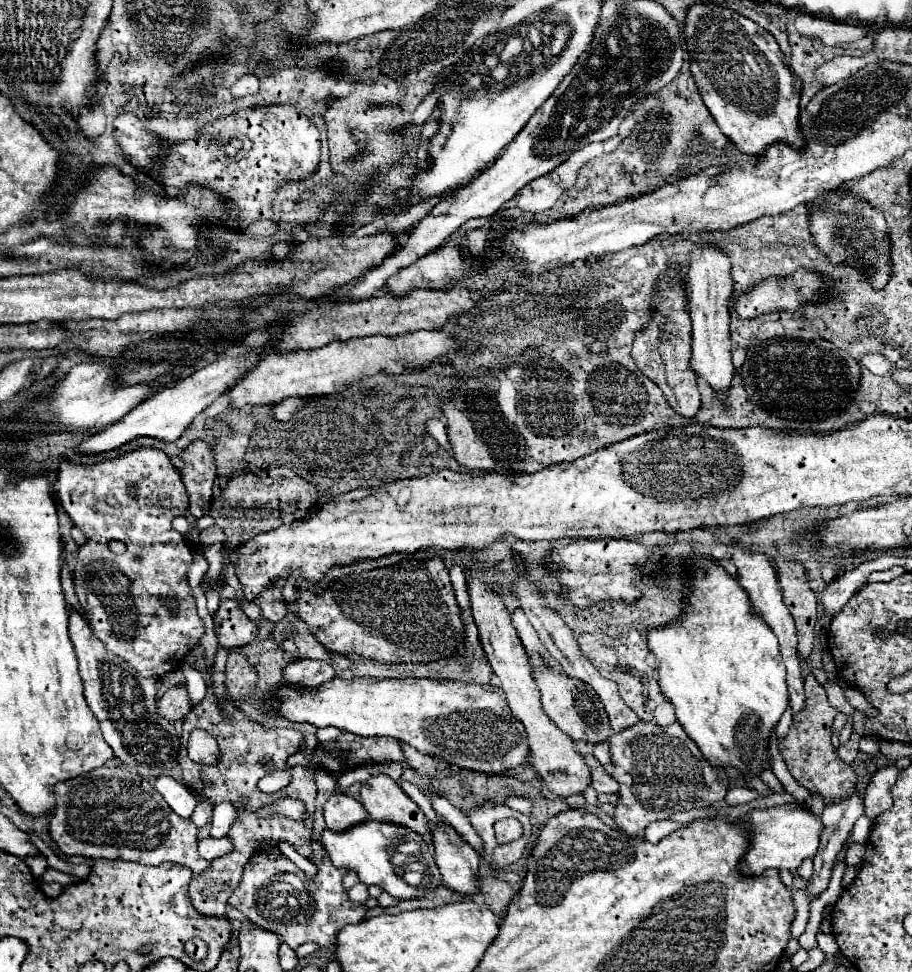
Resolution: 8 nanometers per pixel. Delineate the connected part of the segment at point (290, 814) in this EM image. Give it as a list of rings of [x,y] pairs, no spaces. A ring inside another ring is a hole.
[[[282,797],[282,799],[276,799],[274,803],[268,803],[268,805],[260,807],[256,811],[256,815],[260,819],[264,819],[264,817],[288,817],[292,821],[302,823],[304,815],[306,815],[306,805],[300,799]]]

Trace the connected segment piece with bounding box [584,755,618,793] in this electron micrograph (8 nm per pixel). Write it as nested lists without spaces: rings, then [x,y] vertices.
[[[584,755],[586,765],[590,767],[590,775],[592,775],[592,787],[596,789],[596,793],[618,793],[618,783],[616,779],[612,779],[604,767],[598,763],[598,759],[594,755]]]

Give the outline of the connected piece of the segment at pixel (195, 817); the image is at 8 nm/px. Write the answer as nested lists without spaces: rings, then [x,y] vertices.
[[[200,799],[194,813],[192,813],[192,821],[198,825],[198,827],[204,827],[212,817],[212,805],[206,801],[206,799]]]

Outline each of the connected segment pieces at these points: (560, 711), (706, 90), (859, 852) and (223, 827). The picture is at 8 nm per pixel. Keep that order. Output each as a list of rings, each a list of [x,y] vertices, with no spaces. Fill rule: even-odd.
[[[544,661],[542,669],[534,667],[532,677],[542,695],[542,709],[558,729],[562,729],[572,739],[584,739],[588,743],[608,741],[610,731],[612,731],[608,715],[606,715],[604,705],[600,703],[596,691],[592,687],[588,687],[588,683],[582,683],[580,679],[572,679],[572,677],[560,673],[558,669],[550,667],[548,661]]]
[[[696,3],[686,13],[686,23],[682,31],[686,39],[686,51],[690,55],[690,73],[698,85],[700,97],[714,117],[720,131],[734,141],[734,145],[742,153],[760,155],[766,145],[776,141],[786,141],[794,149],[804,145],[802,135],[798,131],[798,113],[800,113],[800,79],[790,71],[784,61],[784,53],[780,51],[772,33],[764,31],[752,19],[740,15],[738,11],[714,3]]]
[[[860,843],[852,845],[852,847],[848,849],[848,853],[846,853],[846,869],[848,869],[848,867],[858,869],[858,867],[860,867],[860,861],[862,861],[862,857],[864,857],[864,851],[866,851],[866,847],[860,845]]]
[[[222,801],[218,805],[214,805],[214,817],[212,817],[212,829],[210,835],[212,837],[224,837],[230,827],[234,825],[234,821],[238,819],[238,807],[230,801]]]

